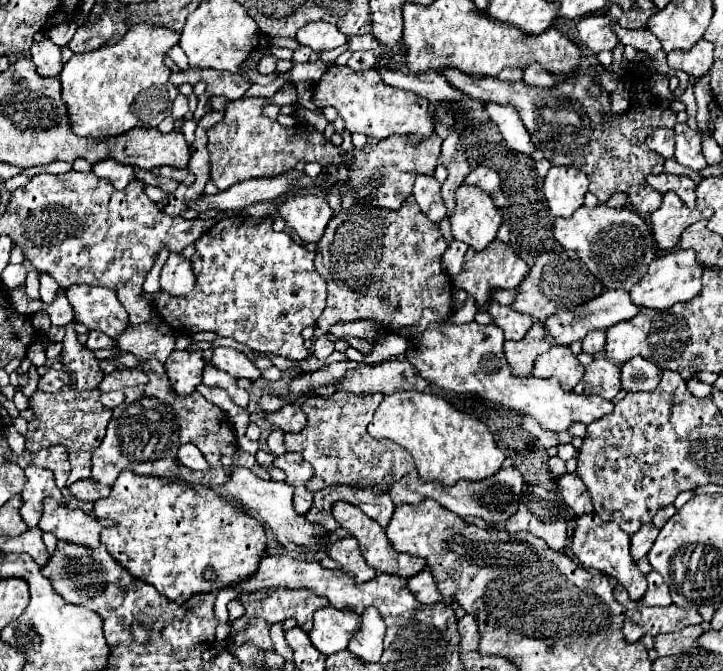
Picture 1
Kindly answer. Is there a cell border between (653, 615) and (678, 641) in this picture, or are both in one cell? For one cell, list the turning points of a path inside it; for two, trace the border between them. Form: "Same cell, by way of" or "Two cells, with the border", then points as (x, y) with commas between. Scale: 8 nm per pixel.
Two cells, with the border (655, 637), (661, 634), (681, 631), (683, 628), (692, 625), (701, 625)

